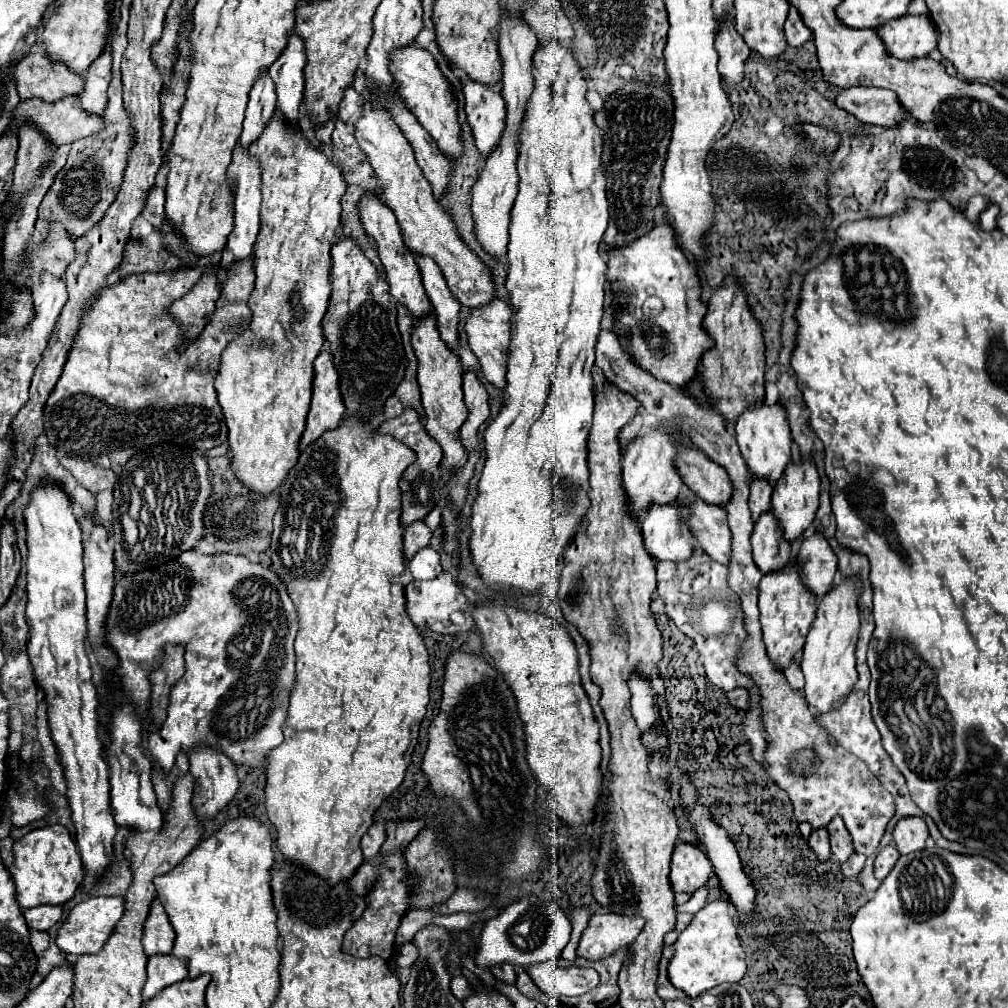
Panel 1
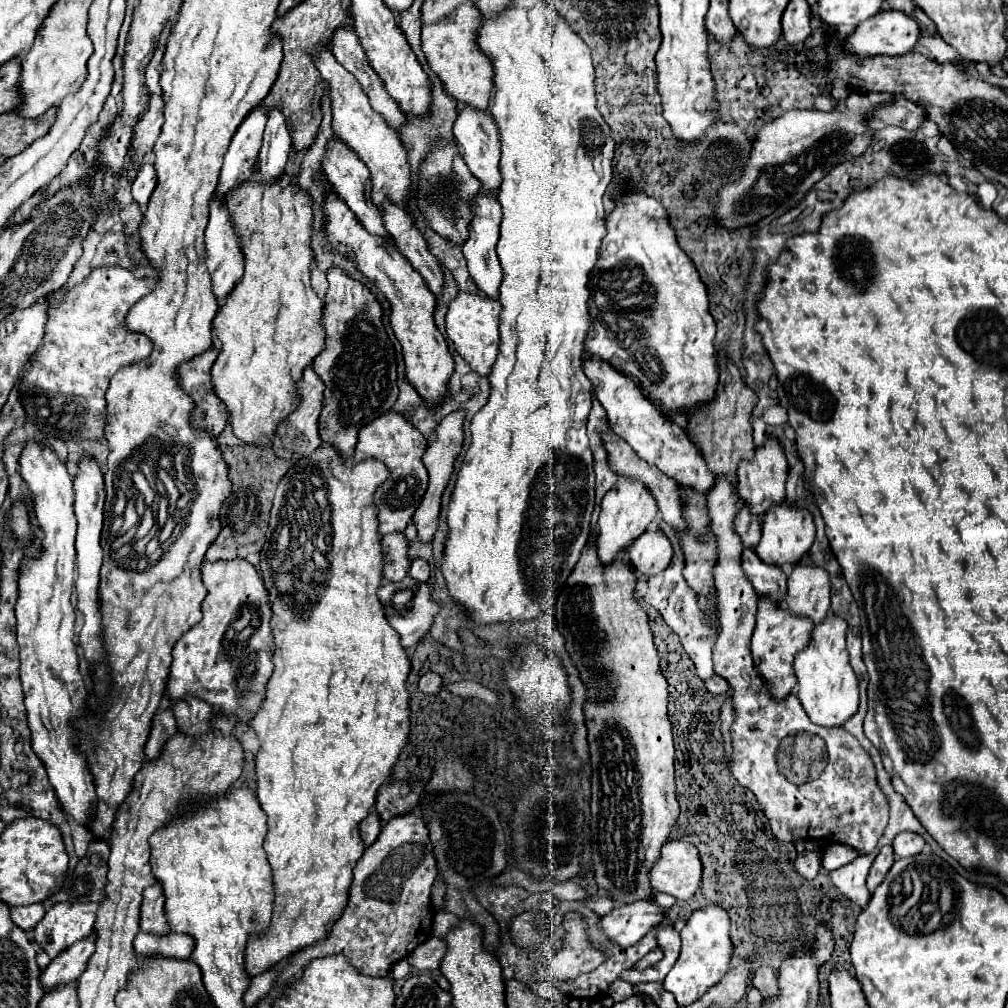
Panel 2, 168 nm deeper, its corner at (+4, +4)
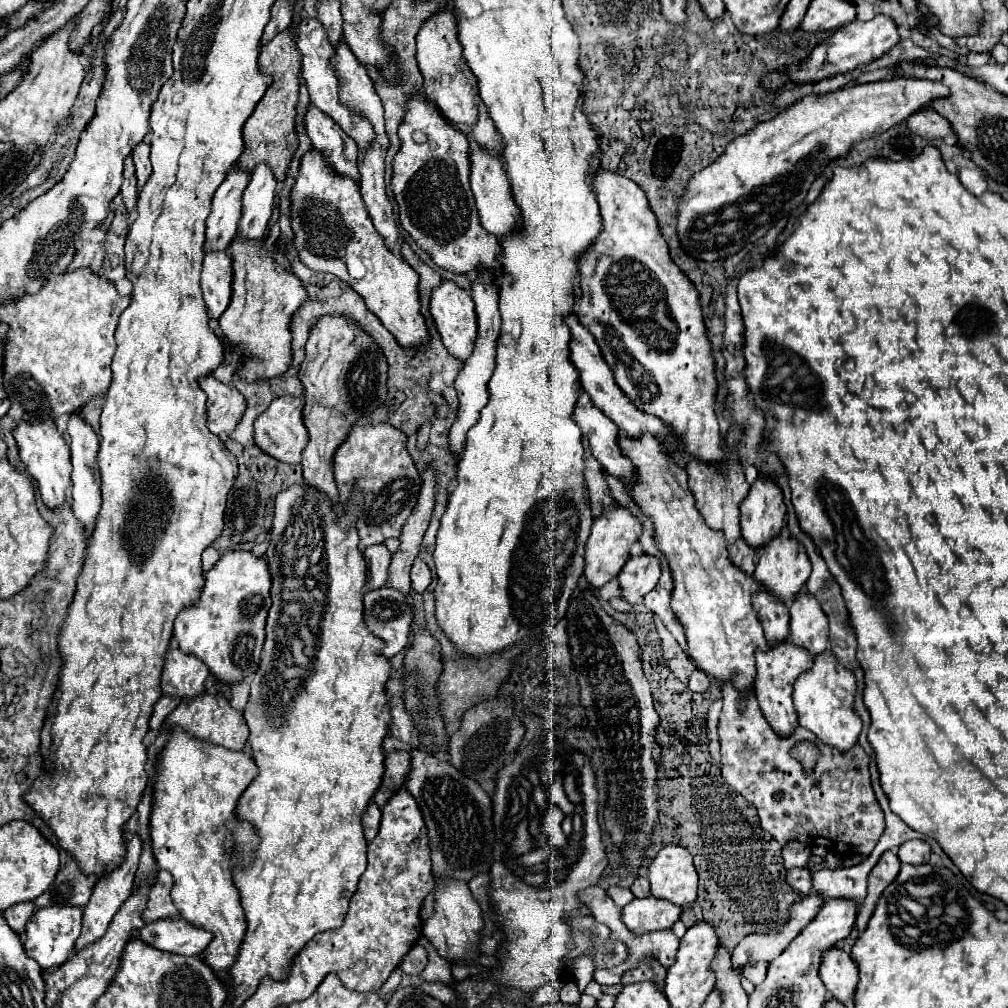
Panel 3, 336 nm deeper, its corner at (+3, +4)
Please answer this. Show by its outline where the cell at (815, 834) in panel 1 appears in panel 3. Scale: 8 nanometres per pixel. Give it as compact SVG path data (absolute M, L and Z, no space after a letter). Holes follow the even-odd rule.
M806 866L804 868L792 868L792 870L788 870L786 880L788 880L788 884L792 888L802 890L804 894L808 894L810 888L812 888L812 872Z

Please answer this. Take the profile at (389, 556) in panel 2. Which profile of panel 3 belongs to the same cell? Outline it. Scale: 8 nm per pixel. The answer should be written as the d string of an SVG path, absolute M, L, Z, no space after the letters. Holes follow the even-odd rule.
M374 544L370 548L364 550L364 558L368 562L368 582L364 586L364 590L376 590L382 588L388 582L388 574L390 574L390 550L384 544Z

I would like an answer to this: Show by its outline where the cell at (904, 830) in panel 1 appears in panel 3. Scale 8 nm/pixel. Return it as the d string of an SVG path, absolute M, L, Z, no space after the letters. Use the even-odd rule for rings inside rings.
M908 840L900 846L898 858L908 864L924 864L930 856L930 844L924 840Z

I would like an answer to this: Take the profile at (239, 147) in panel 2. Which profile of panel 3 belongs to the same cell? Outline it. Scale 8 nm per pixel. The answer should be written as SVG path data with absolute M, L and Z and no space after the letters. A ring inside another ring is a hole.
M236 160L224 182L218 186L212 198L212 212L206 220L206 244L204 250L226 250L238 234L238 222L242 214L242 194L250 182L250 174Z

